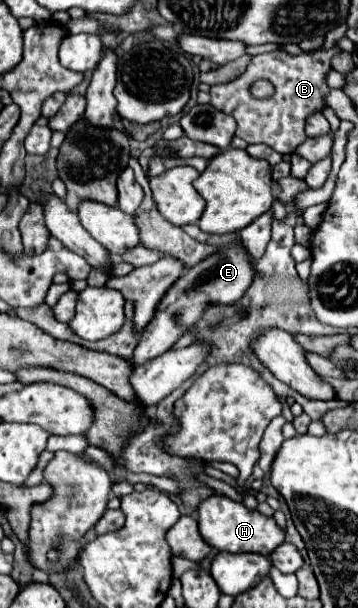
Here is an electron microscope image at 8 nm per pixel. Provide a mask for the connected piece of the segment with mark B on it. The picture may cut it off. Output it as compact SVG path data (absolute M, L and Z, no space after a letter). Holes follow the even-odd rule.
M335 45L331 49L319 49L313 53L289 55L287 51L271 51L263 55L255 55L247 65L245 73L225 85L211 87L211 105L237 121L237 137L247 143L263 143L275 149L281 155L289 155L293 147L303 143L305 121L313 113L321 113L327 109L325 97L331 87L327 85L327 75L331 73L331 59L339 55L341 49ZM255 79L269 79L275 85L275 95L263 101L257 101L249 95L249 85ZM233 87L233 89L227 89Z

